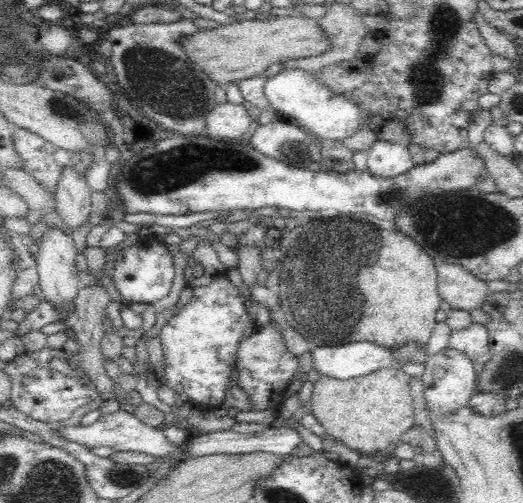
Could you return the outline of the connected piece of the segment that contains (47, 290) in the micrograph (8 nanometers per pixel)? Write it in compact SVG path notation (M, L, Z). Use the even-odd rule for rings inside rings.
M51 226L44 232L36 252L36 269L38 270L42 299L51 301L57 309L67 309L69 314L71 314L70 310L74 308L74 300L78 298L78 289L81 287L77 275L78 270L75 267L77 254L72 235L56 226Z

